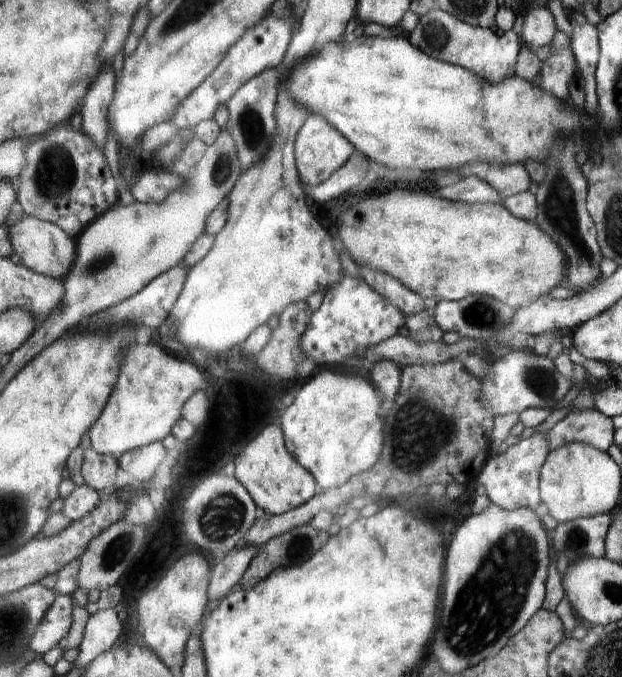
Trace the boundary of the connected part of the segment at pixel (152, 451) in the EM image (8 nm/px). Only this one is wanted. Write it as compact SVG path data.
M160 441L150 443L148 447L140 447L134 451L126 451L124 455L117 458L119 467L131 474L135 482L148 480L158 464L164 460L166 450Z

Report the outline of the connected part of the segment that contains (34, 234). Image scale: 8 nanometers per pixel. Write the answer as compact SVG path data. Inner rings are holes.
M26 214L13 224L14 250L20 255L22 264L34 272L60 280L69 274L74 260L74 246L68 235L57 224Z

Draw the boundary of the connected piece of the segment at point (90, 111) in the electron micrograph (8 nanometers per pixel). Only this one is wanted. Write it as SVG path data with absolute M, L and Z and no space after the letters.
M112 65L105 67L83 100L79 113L82 115L82 130L102 151L109 133L109 108L115 95L115 77Z

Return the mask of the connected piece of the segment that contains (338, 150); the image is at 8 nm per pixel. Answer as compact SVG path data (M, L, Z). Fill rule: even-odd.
M310 114L295 141L297 169L301 180L308 187L317 187L330 179L355 153L356 148L351 140L321 114Z

